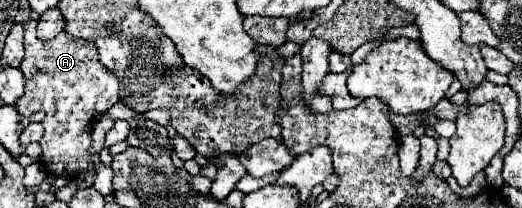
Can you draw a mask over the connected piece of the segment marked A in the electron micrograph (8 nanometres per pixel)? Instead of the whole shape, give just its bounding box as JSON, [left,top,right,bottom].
[16,19,118,181]

